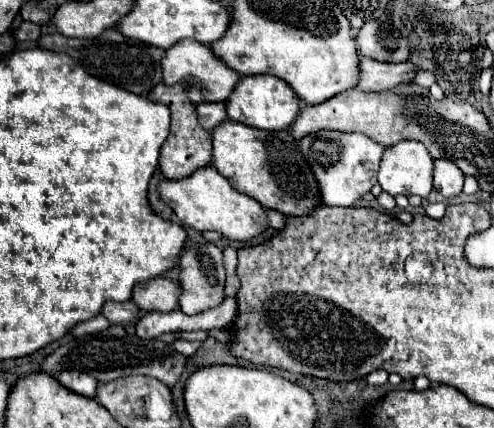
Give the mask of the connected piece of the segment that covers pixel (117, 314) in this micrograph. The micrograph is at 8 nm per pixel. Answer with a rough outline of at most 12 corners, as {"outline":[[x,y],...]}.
{"outline":[[106,302],[102,316],[130,324],[142,316],[132,302]]}

